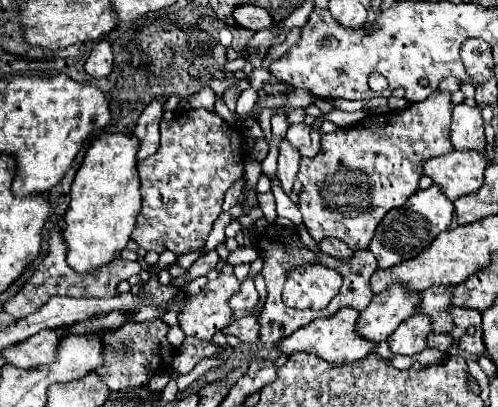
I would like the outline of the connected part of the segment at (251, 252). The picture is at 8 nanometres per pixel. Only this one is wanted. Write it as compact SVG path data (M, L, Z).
M238 247L236 251L232 251L226 259L228 265L240 265L240 263L250 263L254 261L254 257L258 257L258 251L254 247Z

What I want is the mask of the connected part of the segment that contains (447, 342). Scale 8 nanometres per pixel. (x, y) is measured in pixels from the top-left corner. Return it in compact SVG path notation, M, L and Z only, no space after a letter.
M430 333L428 337L426 337L426 341L428 341L428 347L432 347L432 349L438 349L438 351L442 351L442 353L448 353L450 351L450 347L452 347L452 337L446 333L446 335L436 335L436 333Z

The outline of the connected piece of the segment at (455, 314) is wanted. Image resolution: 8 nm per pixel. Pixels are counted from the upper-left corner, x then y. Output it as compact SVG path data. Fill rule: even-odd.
M452 307L448 309L452 321L454 321L454 327L458 329L468 329L470 325L474 327L480 327L480 313L476 309L462 309L462 307Z

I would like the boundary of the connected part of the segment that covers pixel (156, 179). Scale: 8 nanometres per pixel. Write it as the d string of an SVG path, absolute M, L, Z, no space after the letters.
M188 109L172 121L164 119L160 123L160 149L146 161L138 161L138 173L142 181L142 211L132 231L132 239L138 243L138 247L158 253L162 253L162 249L170 249L176 255L198 251L212 231L212 223L222 213L224 193L244 173L242 143L244 137L240 131L230 127L222 117L208 109Z

